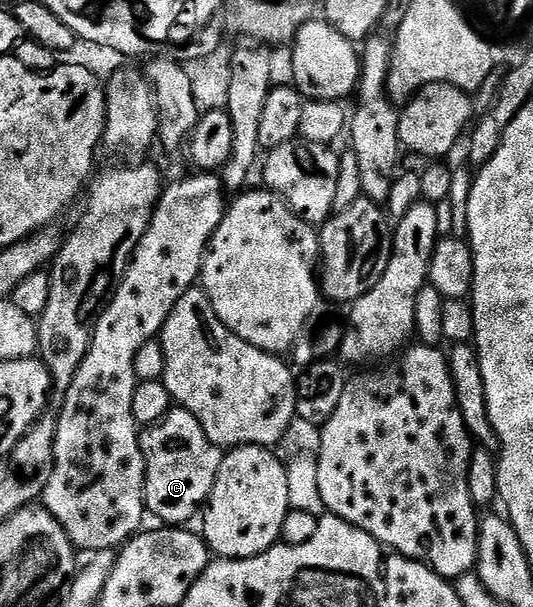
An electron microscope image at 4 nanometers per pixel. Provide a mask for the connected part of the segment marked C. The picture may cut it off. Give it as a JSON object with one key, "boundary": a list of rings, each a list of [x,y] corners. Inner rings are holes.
{"boundary":[[[172,410],[160,423],[151,424],[149,427],[145,429],[141,433],[140,436],[142,442],[142,457],[146,459],[146,510],[147,513],[152,517],[155,516],[155,521],[161,522],[166,526],[182,526],[187,522],[186,520],[190,520],[199,515],[200,509],[205,505],[206,501],[210,498],[210,491],[212,490],[212,486],[216,482],[216,474],[220,470],[220,466],[222,465],[222,457],[224,455],[223,449],[218,448],[214,445],[212,441],[208,438],[208,434],[204,434],[204,430],[200,426],[200,422],[197,418],[195,418],[192,413],[185,410]]]}

